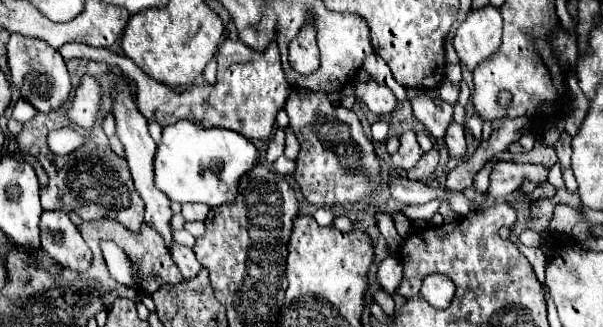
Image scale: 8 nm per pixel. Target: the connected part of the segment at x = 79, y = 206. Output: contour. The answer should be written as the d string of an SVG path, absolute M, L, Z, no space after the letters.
M102 103L100 117L98 117L98 137L92 137L86 141L78 151L72 151L70 155L56 155L48 147L48 133L54 129L64 127L64 119L58 111L50 111L48 115L36 113L34 119L26 121L18 141L24 149L30 151L32 157L38 159L42 169L48 175L48 185L42 189L42 207L46 211L62 209L62 211L76 211L84 221L90 219L116 219L122 223L128 231L136 233L140 231L140 225L144 223L144 203L140 195L134 189L132 175L128 171L128 165L124 159L116 157L108 145L108 139L102 131L102 115L112 113L110 103Z

